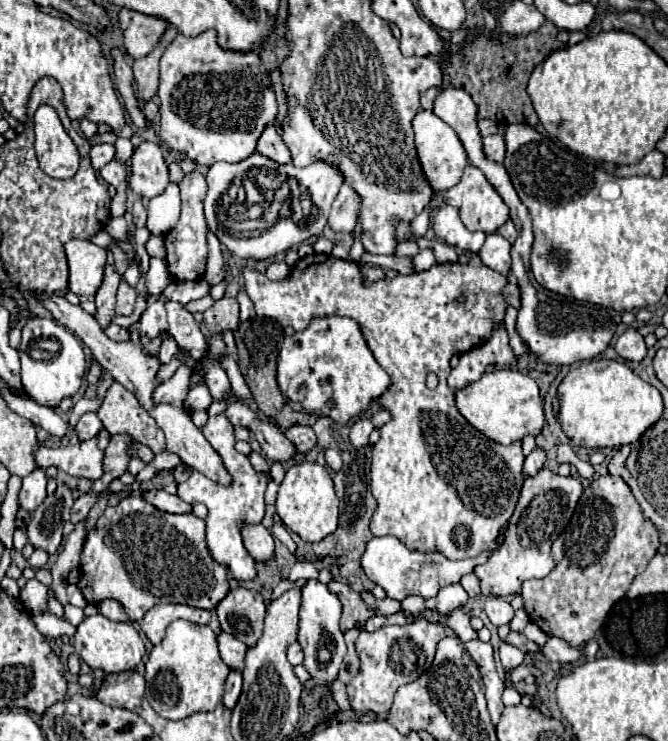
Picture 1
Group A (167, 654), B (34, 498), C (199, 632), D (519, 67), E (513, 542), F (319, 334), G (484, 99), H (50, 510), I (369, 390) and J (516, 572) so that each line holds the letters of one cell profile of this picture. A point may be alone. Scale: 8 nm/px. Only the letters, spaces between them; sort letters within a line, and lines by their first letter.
A C
B
D G
E J
F I
H

